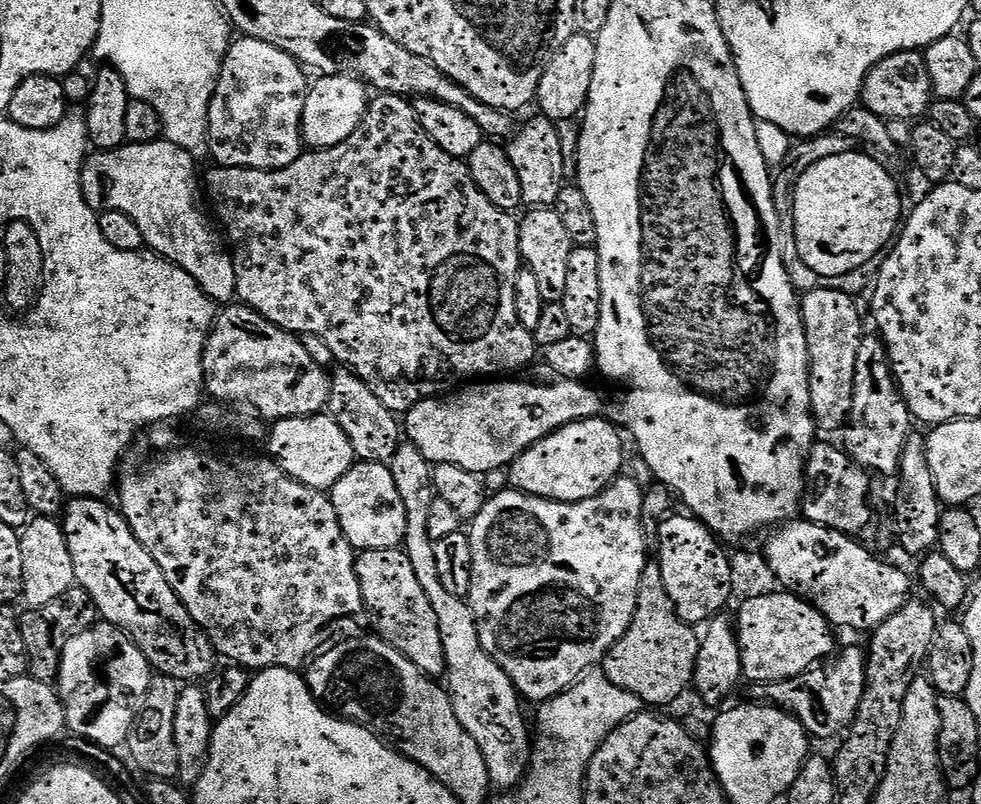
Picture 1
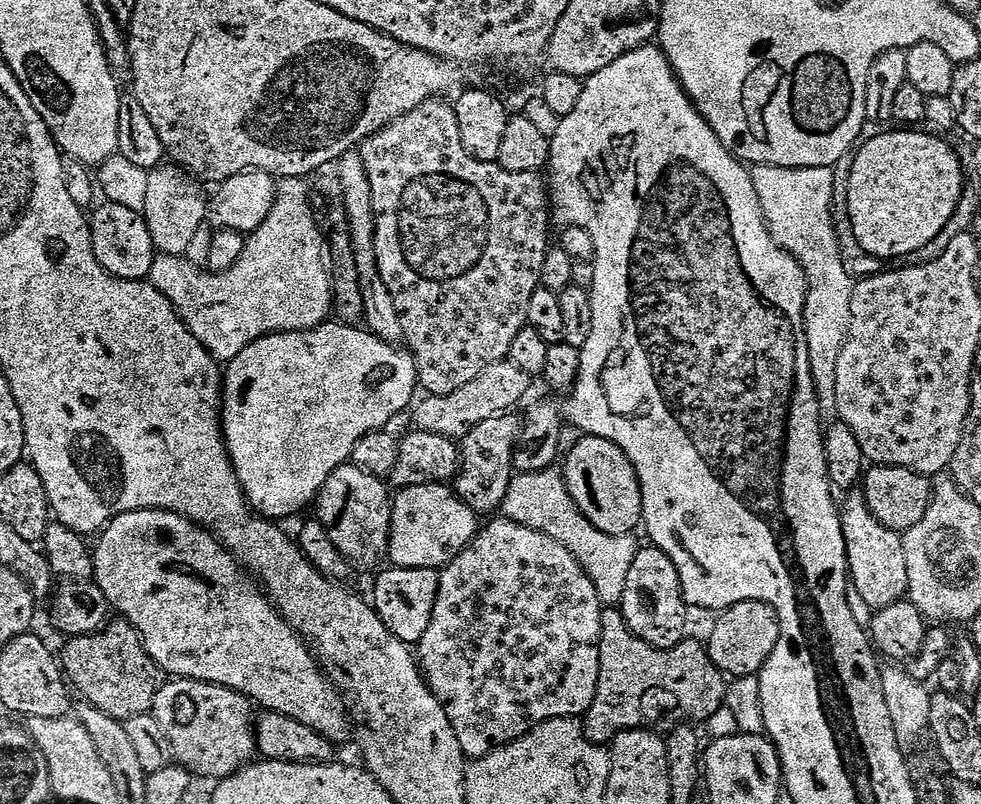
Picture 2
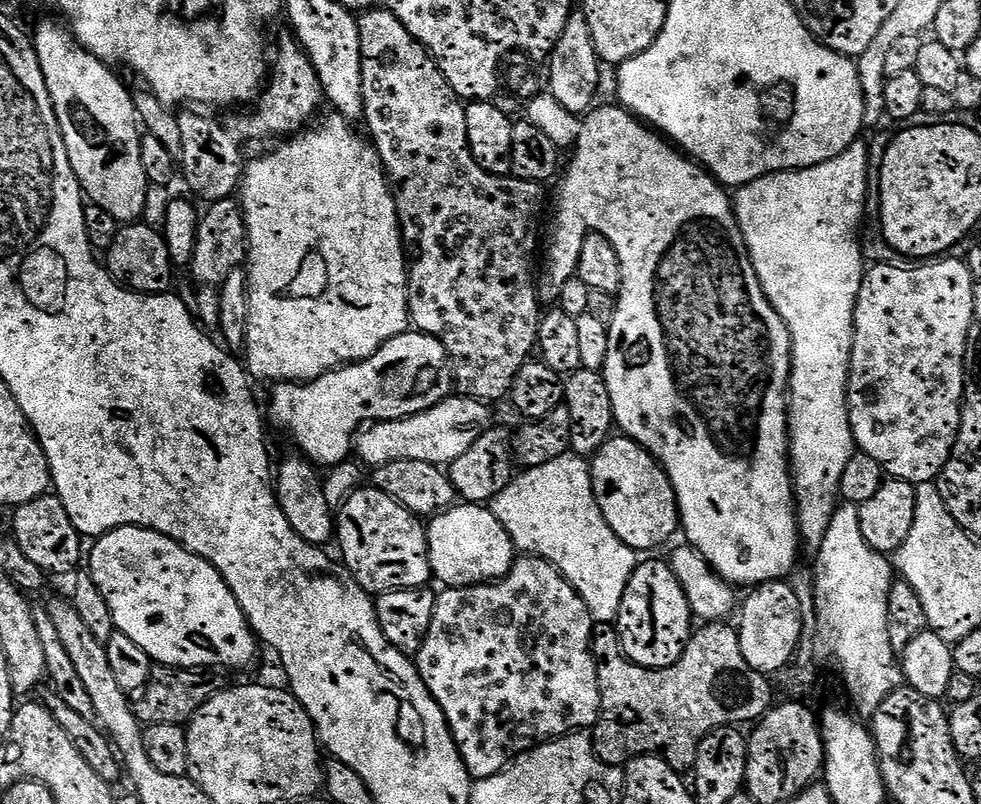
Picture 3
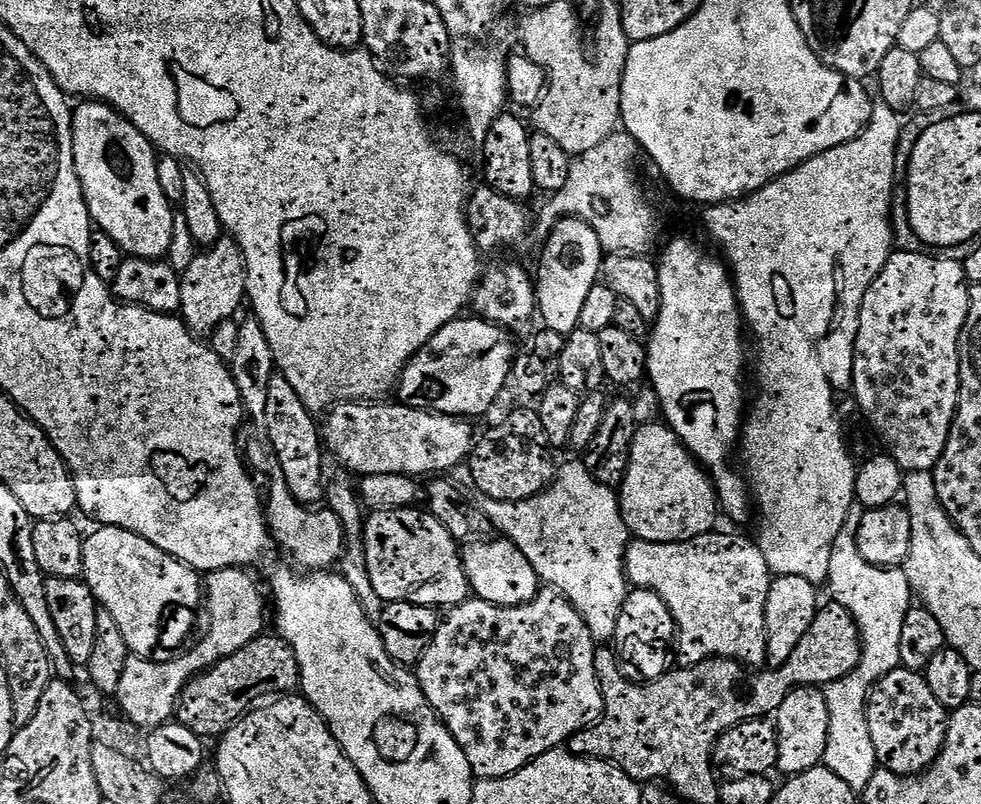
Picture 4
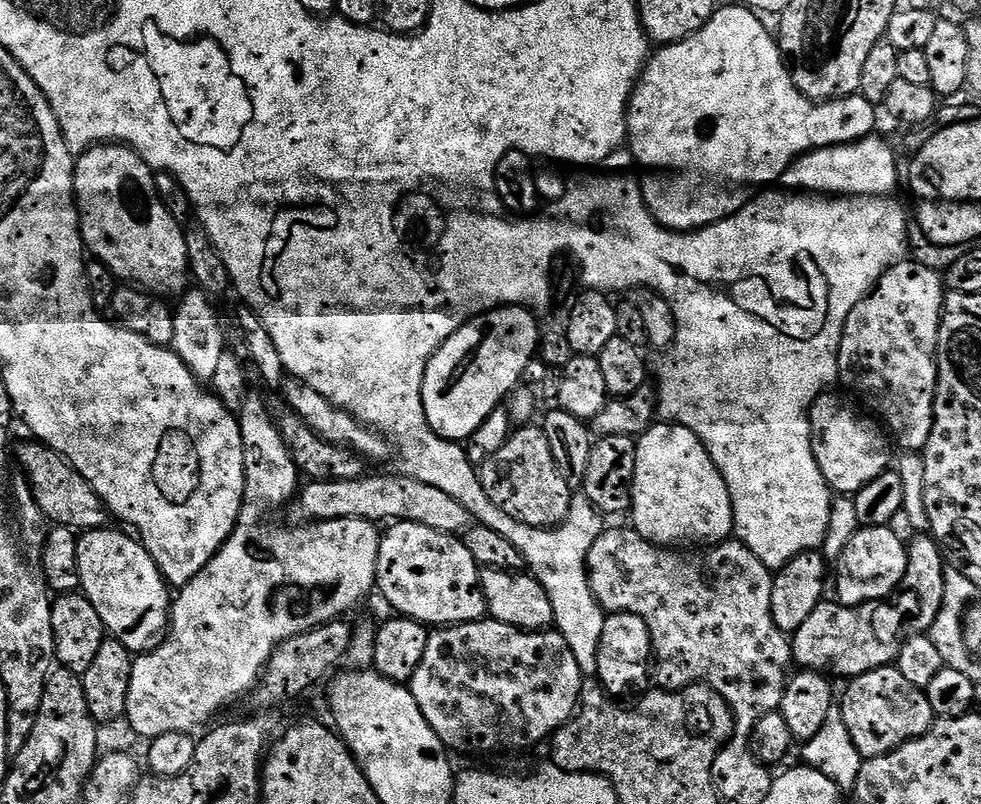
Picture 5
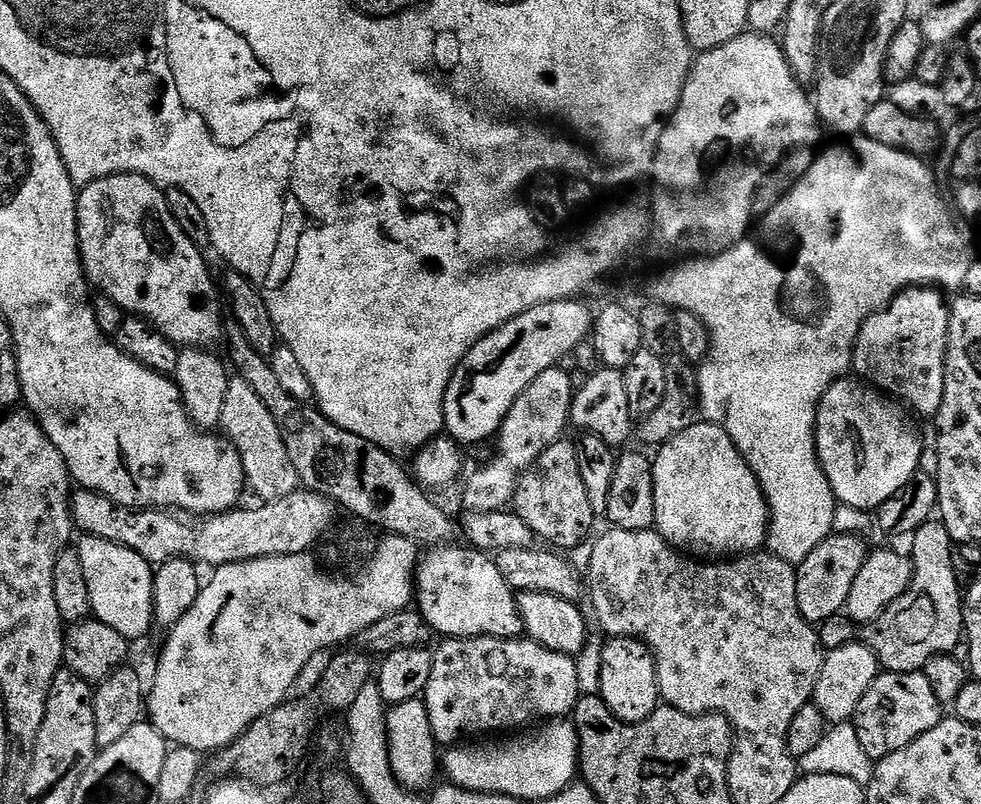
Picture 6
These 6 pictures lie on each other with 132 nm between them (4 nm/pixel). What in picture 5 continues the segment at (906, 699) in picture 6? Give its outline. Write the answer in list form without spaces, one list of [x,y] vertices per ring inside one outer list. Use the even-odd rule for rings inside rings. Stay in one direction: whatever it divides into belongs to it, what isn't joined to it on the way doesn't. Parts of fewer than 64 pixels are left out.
[[[899,667],[870,670],[861,676],[851,677],[849,684],[852,685],[848,688],[842,719],[861,757],[885,756],[906,742],[919,740],[931,730],[937,719],[927,691],[910,682],[910,678],[900,673]]]

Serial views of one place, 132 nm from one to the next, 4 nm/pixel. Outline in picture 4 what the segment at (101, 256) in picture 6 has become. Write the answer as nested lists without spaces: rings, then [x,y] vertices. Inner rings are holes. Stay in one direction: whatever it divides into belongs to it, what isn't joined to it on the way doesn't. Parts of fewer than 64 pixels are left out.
[[[88,100],[75,105],[72,112],[72,153],[74,166],[84,191],[84,201],[92,216],[92,223],[100,228],[129,257],[138,260],[163,261],[172,248],[172,235],[178,228],[178,220],[172,217],[168,196],[160,185],[160,168],[156,165],[157,149],[139,132],[132,121],[125,118],[110,104]]]

